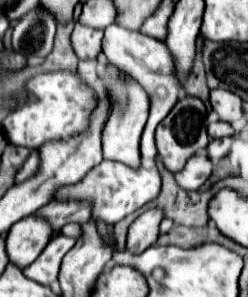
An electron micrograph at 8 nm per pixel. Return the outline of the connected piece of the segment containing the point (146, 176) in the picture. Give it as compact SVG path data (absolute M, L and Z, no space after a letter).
M102 160L78 184L62 186L62 190L56 190L54 200L58 200L58 202L66 202L66 200L84 202L86 200L92 206L92 218L116 224L122 218L126 218L128 214L142 208L144 204L158 198L160 190L162 190L162 176L160 176L156 166L150 168L150 170L142 168L142 166L140 168L128 168L128 166L122 166L120 162Z

